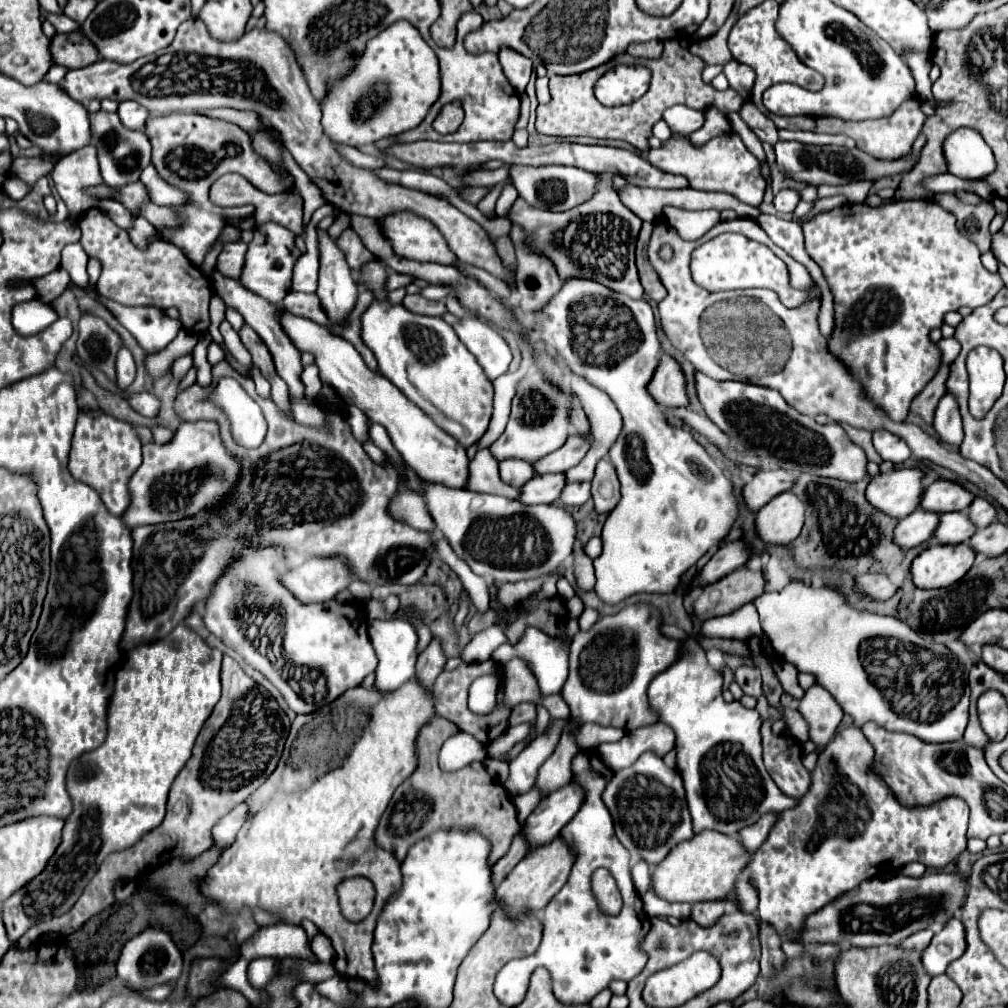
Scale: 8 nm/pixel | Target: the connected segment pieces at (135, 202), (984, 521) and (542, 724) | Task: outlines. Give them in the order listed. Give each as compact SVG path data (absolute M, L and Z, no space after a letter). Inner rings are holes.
M141 180L139 182L129 182L127 186L119 186L115 190L117 190L117 194L111 200L123 204L133 216L139 216L141 206L145 202L149 202L149 192L147 192L147 188Z
M975 498L973 504L969 506L967 514L969 514L971 522L973 522L977 528L985 528L985 526L989 526L989 524L995 520L997 510L995 510L995 506L989 504L985 498Z
M537 706L537 720L536 720L536 733L537 736L541 735L547 728L547 726L550 723L550 715L548 711L542 707L542 706Z

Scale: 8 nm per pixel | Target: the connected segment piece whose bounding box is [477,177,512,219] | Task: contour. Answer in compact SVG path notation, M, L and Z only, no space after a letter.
M509 177L505 181L495 185L491 189L491 191L488 193L488 195L486 197L484 197L477 205L478 209L481 211L481 213L485 217L487 217L489 219L493 219L496 217L496 213L495 213L496 201L503 189L503 186L506 183L512 183L512 179Z

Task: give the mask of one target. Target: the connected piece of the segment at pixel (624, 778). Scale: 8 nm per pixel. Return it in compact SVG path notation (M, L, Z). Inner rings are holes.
M643 752L633 766L615 772L601 798L611 812L619 842L629 850L633 860L659 864L679 842L695 836L687 810L683 780L675 770L667 768L661 756L655 752Z

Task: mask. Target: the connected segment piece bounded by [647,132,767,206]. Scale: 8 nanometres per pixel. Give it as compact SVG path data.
M727 132L723 136L715 136L703 146L693 146L689 142L689 136L677 136L673 134L667 142L663 142L661 148L651 150L647 154L647 160L671 174L681 174L689 180L689 186L695 190L717 190L737 196L741 202L759 206L765 192L765 178L761 176L761 164L759 160L745 148L743 140L735 132Z

